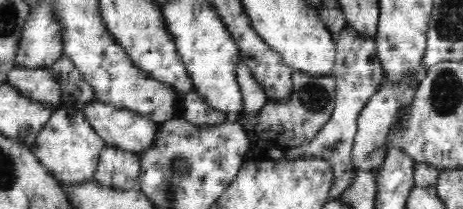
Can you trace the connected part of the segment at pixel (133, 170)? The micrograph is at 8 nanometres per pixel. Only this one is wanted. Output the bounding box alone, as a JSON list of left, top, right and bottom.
[93,145,141,190]

